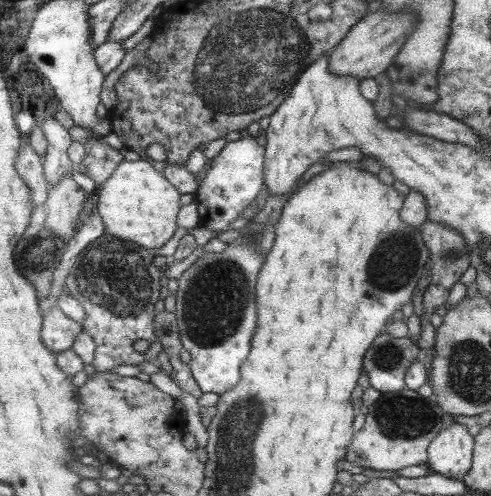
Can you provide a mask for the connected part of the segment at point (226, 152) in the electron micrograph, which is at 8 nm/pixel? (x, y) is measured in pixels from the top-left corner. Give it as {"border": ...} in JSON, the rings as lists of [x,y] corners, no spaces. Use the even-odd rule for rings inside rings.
{"border":[[[241,136],[239,139],[224,142],[218,154],[209,163],[203,179],[197,182],[194,194],[197,206],[198,227],[214,231],[227,231],[229,224],[236,220],[259,194],[264,173],[264,146],[259,145],[255,136]]]}

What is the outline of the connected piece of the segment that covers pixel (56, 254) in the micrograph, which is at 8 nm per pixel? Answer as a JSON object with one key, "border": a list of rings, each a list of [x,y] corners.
{"border":[[[43,228],[35,236],[21,238],[16,245],[13,258],[17,270],[37,288],[37,296],[43,302],[49,295],[53,271],[57,269],[65,248],[65,240]]]}

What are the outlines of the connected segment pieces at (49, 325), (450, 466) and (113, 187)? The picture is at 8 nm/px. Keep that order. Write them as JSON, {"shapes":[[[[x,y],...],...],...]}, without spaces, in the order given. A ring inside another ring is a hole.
{"shapes":[[[[55,307],[51,308],[49,312],[45,312],[44,327],[41,328],[40,337],[45,346],[56,354],[70,348],[74,337],[81,331],[81,325],[66,318],[62,312]]],[[[453,424],[441,429],[428,448],[429,471],[461,480],[472,466],[471,448],[473,448],[471,433],[463,424]]],[[[137,159],[119,162],[109,179],[96,187],[92,199],[104,231],[110,236],[132,241],[134,244],[151,251],[151,249],[158,249],[165,245],[171,238],[171,234],[175,232],[175,216],[179,210],[179,192],[157,167],[150,164],[150,160]]]]}

